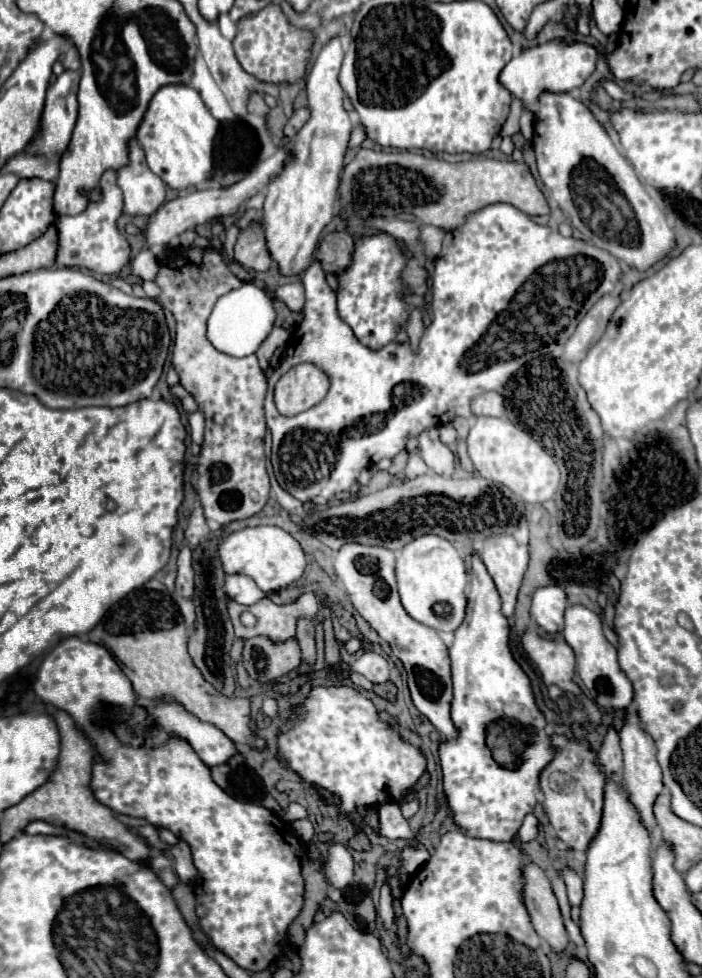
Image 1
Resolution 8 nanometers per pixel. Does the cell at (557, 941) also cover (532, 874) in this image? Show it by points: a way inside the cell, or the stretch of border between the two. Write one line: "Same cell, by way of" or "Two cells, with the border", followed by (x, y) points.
Same cell, by way of (544, 908)

